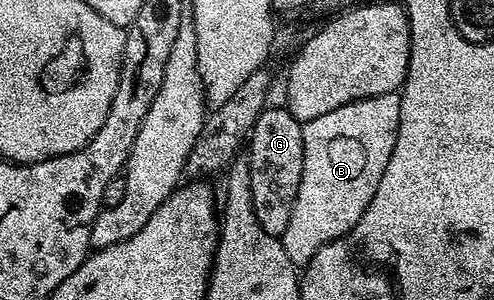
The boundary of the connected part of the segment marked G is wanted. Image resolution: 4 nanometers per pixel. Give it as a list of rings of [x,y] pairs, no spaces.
[[[269,105],[258,114],[252,126],[246,153],[250,164],[250,188],[254,192],[254,216],[258,216],[262,232],[270,232],[270,236],[280,239],[286,232],[286,224],[290,224],[298,184],[302,184],[304,145],[301,122],[283,105]]]

